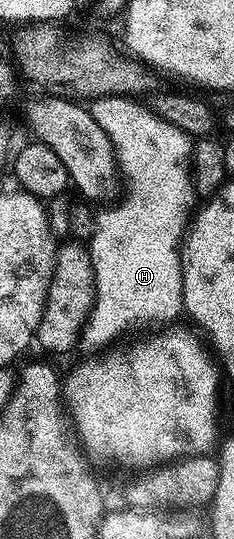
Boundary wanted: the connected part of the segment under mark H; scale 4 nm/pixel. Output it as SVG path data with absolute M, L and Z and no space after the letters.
M98 97L88 105L88 110L109 135L120 173L131 190L129 200L119 208L100 213L94 236L87 244L93 259L97 293L83 329L83 340L93 348L101 348L136 324L169 324L177 315L182 315L181 241L191 218L195 193L191 175L191 137L179 130L179 126L163 122L163 118L144 105L137 106L128 97Z

